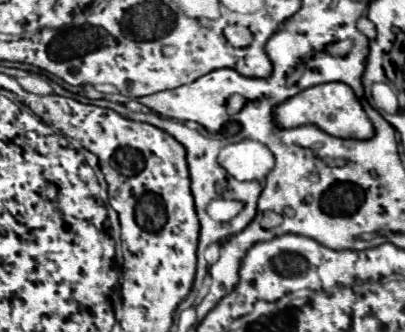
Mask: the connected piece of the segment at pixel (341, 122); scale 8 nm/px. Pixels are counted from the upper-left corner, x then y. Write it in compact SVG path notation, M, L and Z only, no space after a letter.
M328 82L328 84L312 86L304 92L300 92L298 96L286 100L284 104L280 104L274 110L274 114L276 114L276 122L280 128L314 124L332 136L352 138L352 140L370 140L376 134L370 118L366 116L366 112L362 110L362 106L356 98L356 94L352 92L352 88L348 84L342 84L342 82Z

